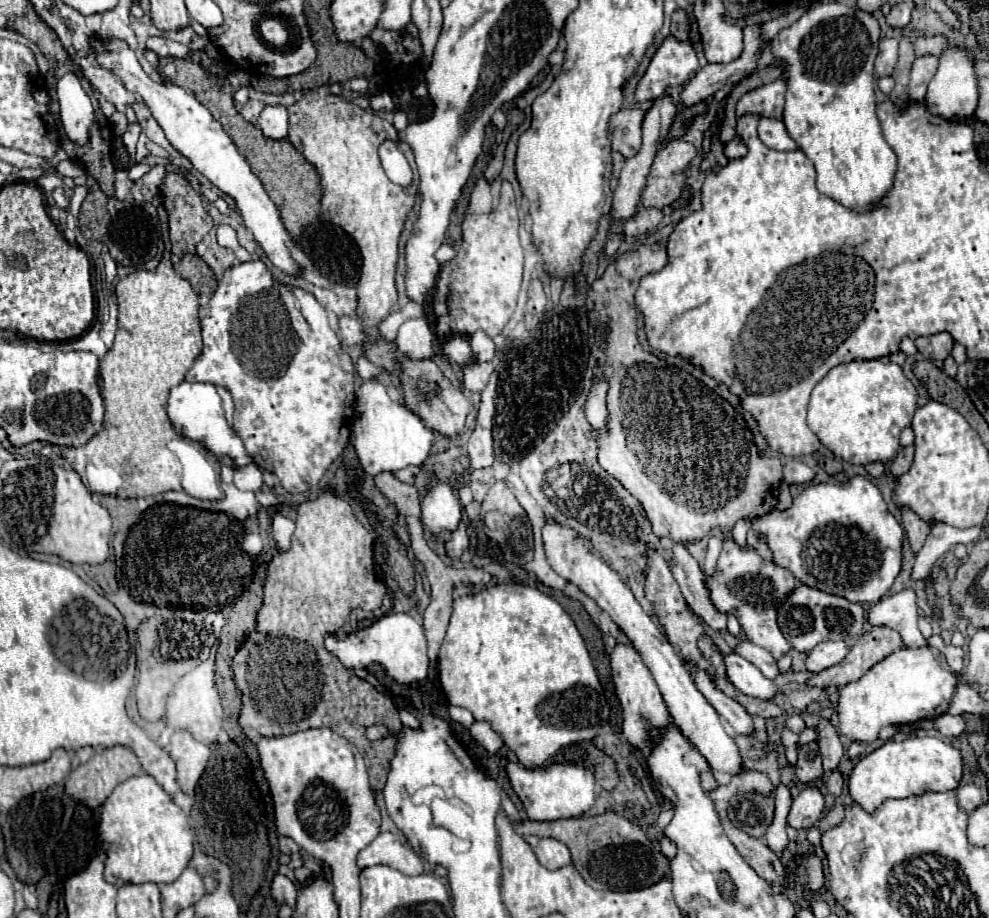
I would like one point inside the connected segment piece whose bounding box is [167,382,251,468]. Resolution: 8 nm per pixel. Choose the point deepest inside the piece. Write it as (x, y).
(195, 409)

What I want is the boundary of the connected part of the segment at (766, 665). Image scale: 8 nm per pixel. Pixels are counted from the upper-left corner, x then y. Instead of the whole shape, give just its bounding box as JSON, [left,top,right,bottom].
[735,640,779,680]

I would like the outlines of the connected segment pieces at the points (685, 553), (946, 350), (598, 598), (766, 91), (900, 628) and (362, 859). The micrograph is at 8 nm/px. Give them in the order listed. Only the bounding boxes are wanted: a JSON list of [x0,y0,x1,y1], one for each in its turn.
[[671,544,727,630],[915,332,953,360],[543,524,741,774],[737,78,787,120],[867,590,927,648],[357,832,423,876]]

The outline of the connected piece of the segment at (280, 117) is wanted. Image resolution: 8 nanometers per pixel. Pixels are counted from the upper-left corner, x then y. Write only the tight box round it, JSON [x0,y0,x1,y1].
[257,106,287,140]

